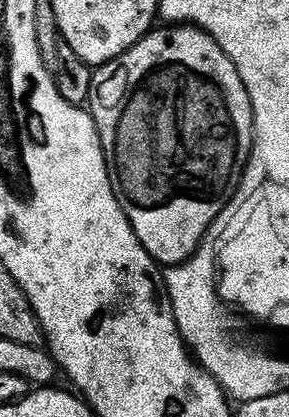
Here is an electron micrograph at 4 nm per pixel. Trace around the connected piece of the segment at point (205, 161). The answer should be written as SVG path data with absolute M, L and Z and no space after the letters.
M172 22L160 27L164 28L153 27L138 42L131 44L121 56L115 56L93 71L86 111L96 127L104 151L104 161L108 163L111 173L112 189L126 218L132 224L138 242L142 242L142 246L151 254L157 265L171 266L187 260L200 247L201 238L209 235L210 226L217 223L220 211L233 203L237 195L236 187L239 186L240 179L246 176L248 157L252 155L252 107L246 94L246 86L242 86L242 78L238 78L234 62L230 62L222 46L214 42L209 32L187 22Z

